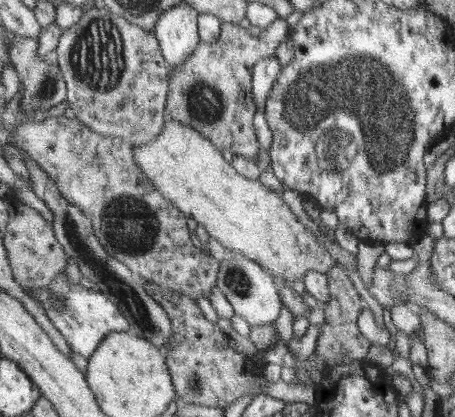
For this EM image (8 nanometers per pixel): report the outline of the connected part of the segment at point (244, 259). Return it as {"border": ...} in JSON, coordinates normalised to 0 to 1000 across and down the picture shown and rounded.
{"border":[[[516,604],[510,621],[492,621],[486,628],[477,686],[497,705],[521,753],[534,758],[552,782],[602,775],[611,767],[622,724],[611,707],[607,662],[534,607]]]}

